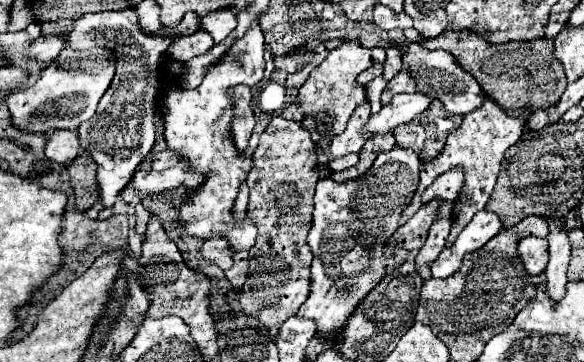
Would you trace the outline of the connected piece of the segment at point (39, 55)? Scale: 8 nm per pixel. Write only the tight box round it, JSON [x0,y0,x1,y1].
[29,35,65,65]

